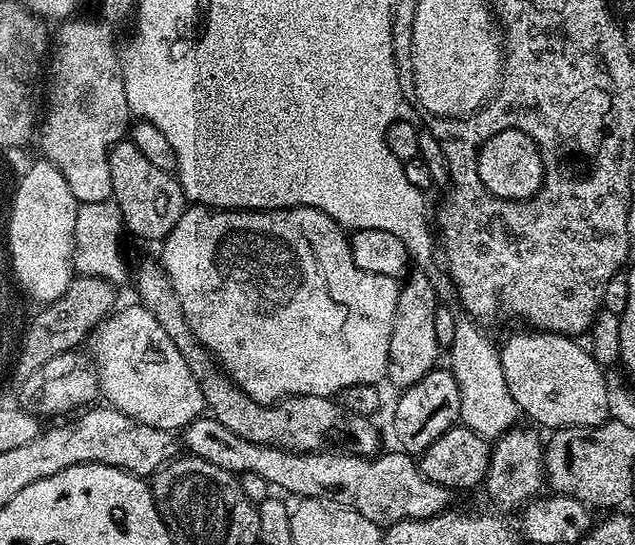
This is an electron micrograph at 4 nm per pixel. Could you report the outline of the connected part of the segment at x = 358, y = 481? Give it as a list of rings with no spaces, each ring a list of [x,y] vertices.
[[[200,417],[192,421],[181,432],[181,443],[188,447],[196,459],[204,459],[238,477],[245,473],[257,473],[265,477],[272,487],[280,487],[300,500],[319,499],[322,503],[345,507],[348,511],[369,517],[386,529],[406,519],[428,519],[448,510],[448,488],[437,485],[419,471],[418,462],[402,449],[394,449],[386,455],[364,457],[354,453],[330,455],[324,449],[314,453],[292,453],[268,447],[265,443],[253,443],[237,437],[221,421],[214,417]]]

